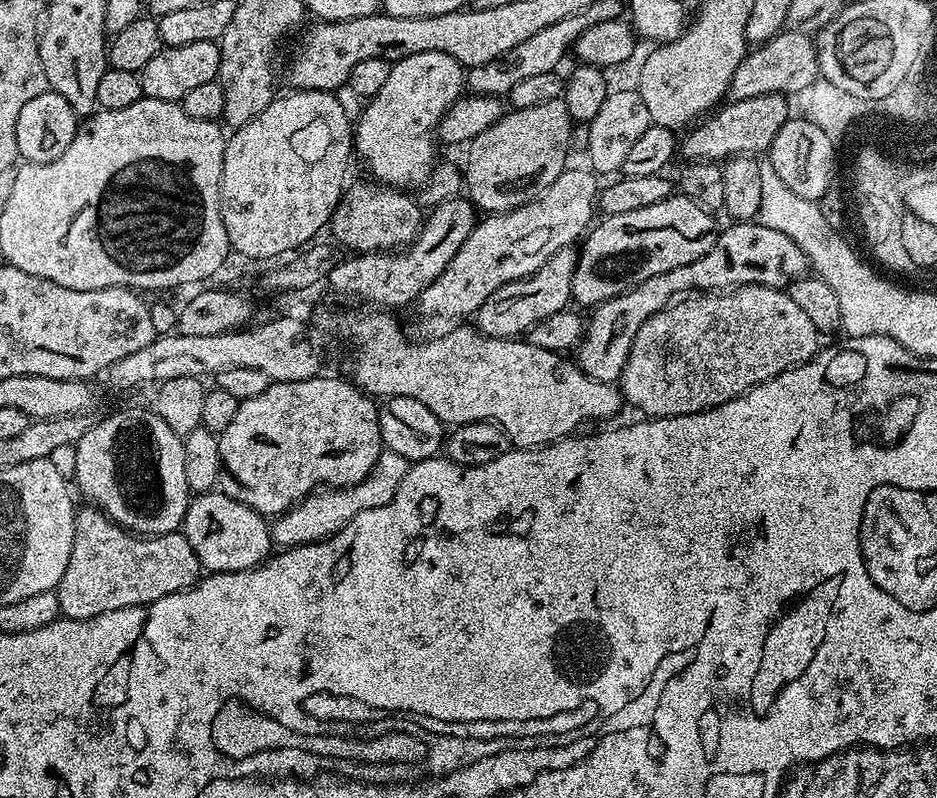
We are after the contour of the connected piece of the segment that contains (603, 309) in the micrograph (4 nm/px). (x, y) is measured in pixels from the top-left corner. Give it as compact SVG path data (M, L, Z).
M732 222L729 225L725 232L723 229L717 235L714 246L702 254L702 258L694 258L694 262L686 262L686 266L666 270L666 274L654 274L591 309L592 317L589 315L586 320L586 335L574 352L575 363L586 375L600 384L619 381L642 322L685 294L697 290L714 292L741 288L744 284L761 284L784 290L809 271L806 254L791 238L786 238L782 230L770 230L770 226L759 222Z

